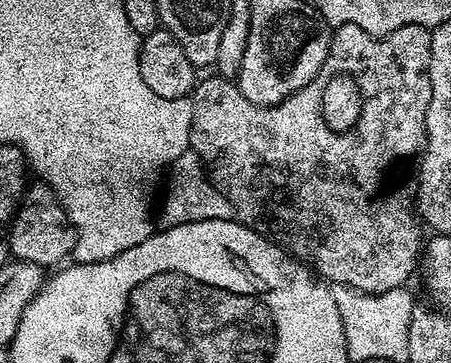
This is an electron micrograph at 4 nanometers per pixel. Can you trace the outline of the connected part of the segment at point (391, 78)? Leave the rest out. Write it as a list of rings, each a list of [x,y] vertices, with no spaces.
[[[339,25],[333,30],[330,39],[330,50],[320,67],[320,71],[314,76],[316,79],[324,79],[326,85],[330,85],[332,77],[344,77],[354,85],[356,99],[358,99],[358,115],[354,123],[348,129],[334,129],[324,113],[322,121],[316,111],[316,103],[312,103],[312,93],[305,85],[300,91],[296,91],[288,99],[284,99],[275,105],[257,105],[239,91],[233,80],[226,80],[219,75],[211,75],[197,82],[193,93],[190,94],[192,103],[192,127],[190,128],[190,148],[194,150],[206,169],[206,176],[232,203],[234,216],[247,225],[252,231],[256,231],[261,237],[267,237],[274,245],[286,250],[291,257],[309,267],[319,278],[336,285],[347,285],[360,293],[383,293],[393,289],[403,288],[406,280],[413,275],[414,269],[419,268],[420,254],[424,249],[423,226],[420,224],[420,214],[416,208],[418,196],[418,177],[416,174],[416,162],[426,147],[426,116],[428,115],[428,103],[432,99],[432,83],[430,82],[430,60],[432,59],[431,30],[424,25],[405,25],[396,31],[392,31],[386,37],[373,37],[368,31],[364,31],[358,25]]]

